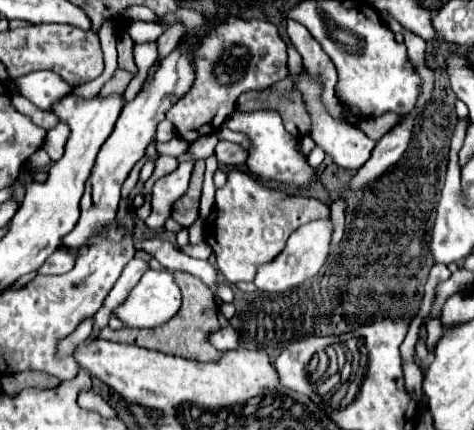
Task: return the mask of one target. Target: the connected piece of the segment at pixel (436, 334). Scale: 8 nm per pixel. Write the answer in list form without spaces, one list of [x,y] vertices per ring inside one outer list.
[[[440,316],[433,318],[428,321],[427,325],[427,340],[426,346],[430,350],[431,348],[435,347],[438,343],[439,339],[443,336],[443,327],[440,321]]]

